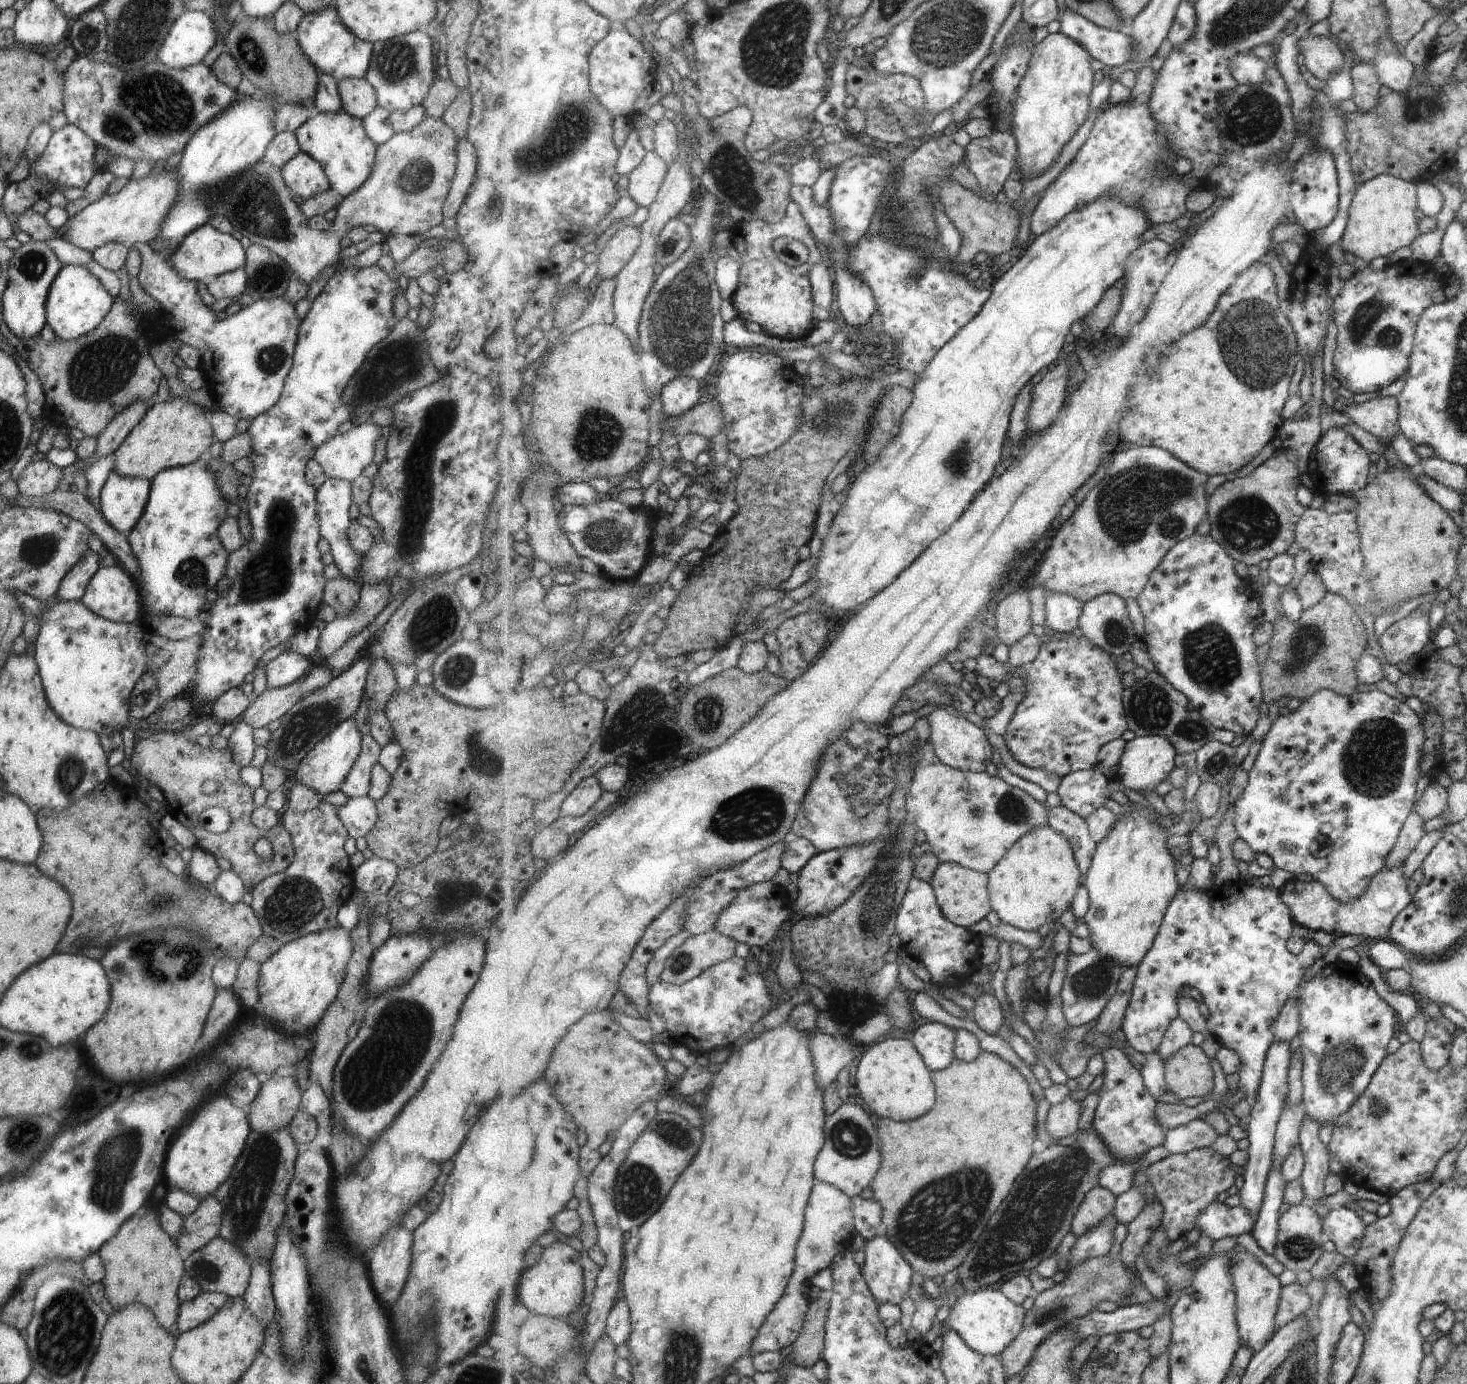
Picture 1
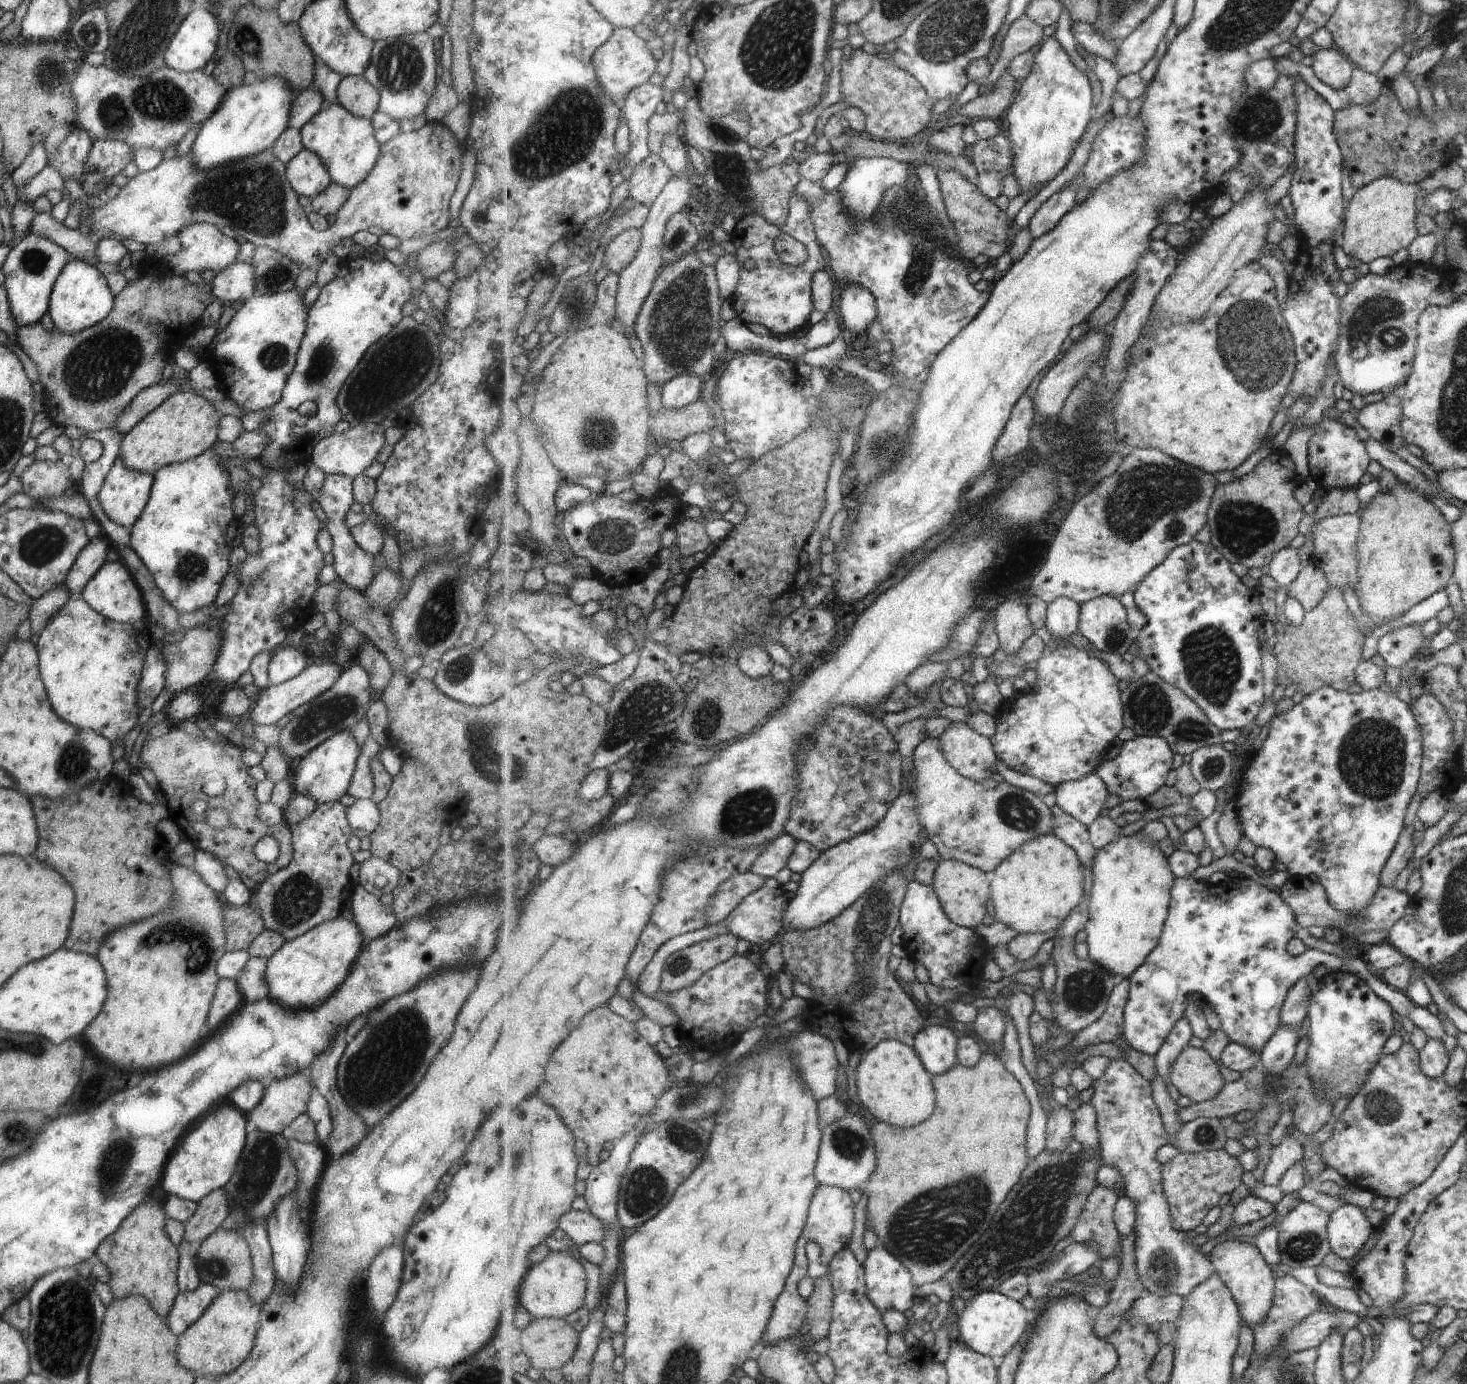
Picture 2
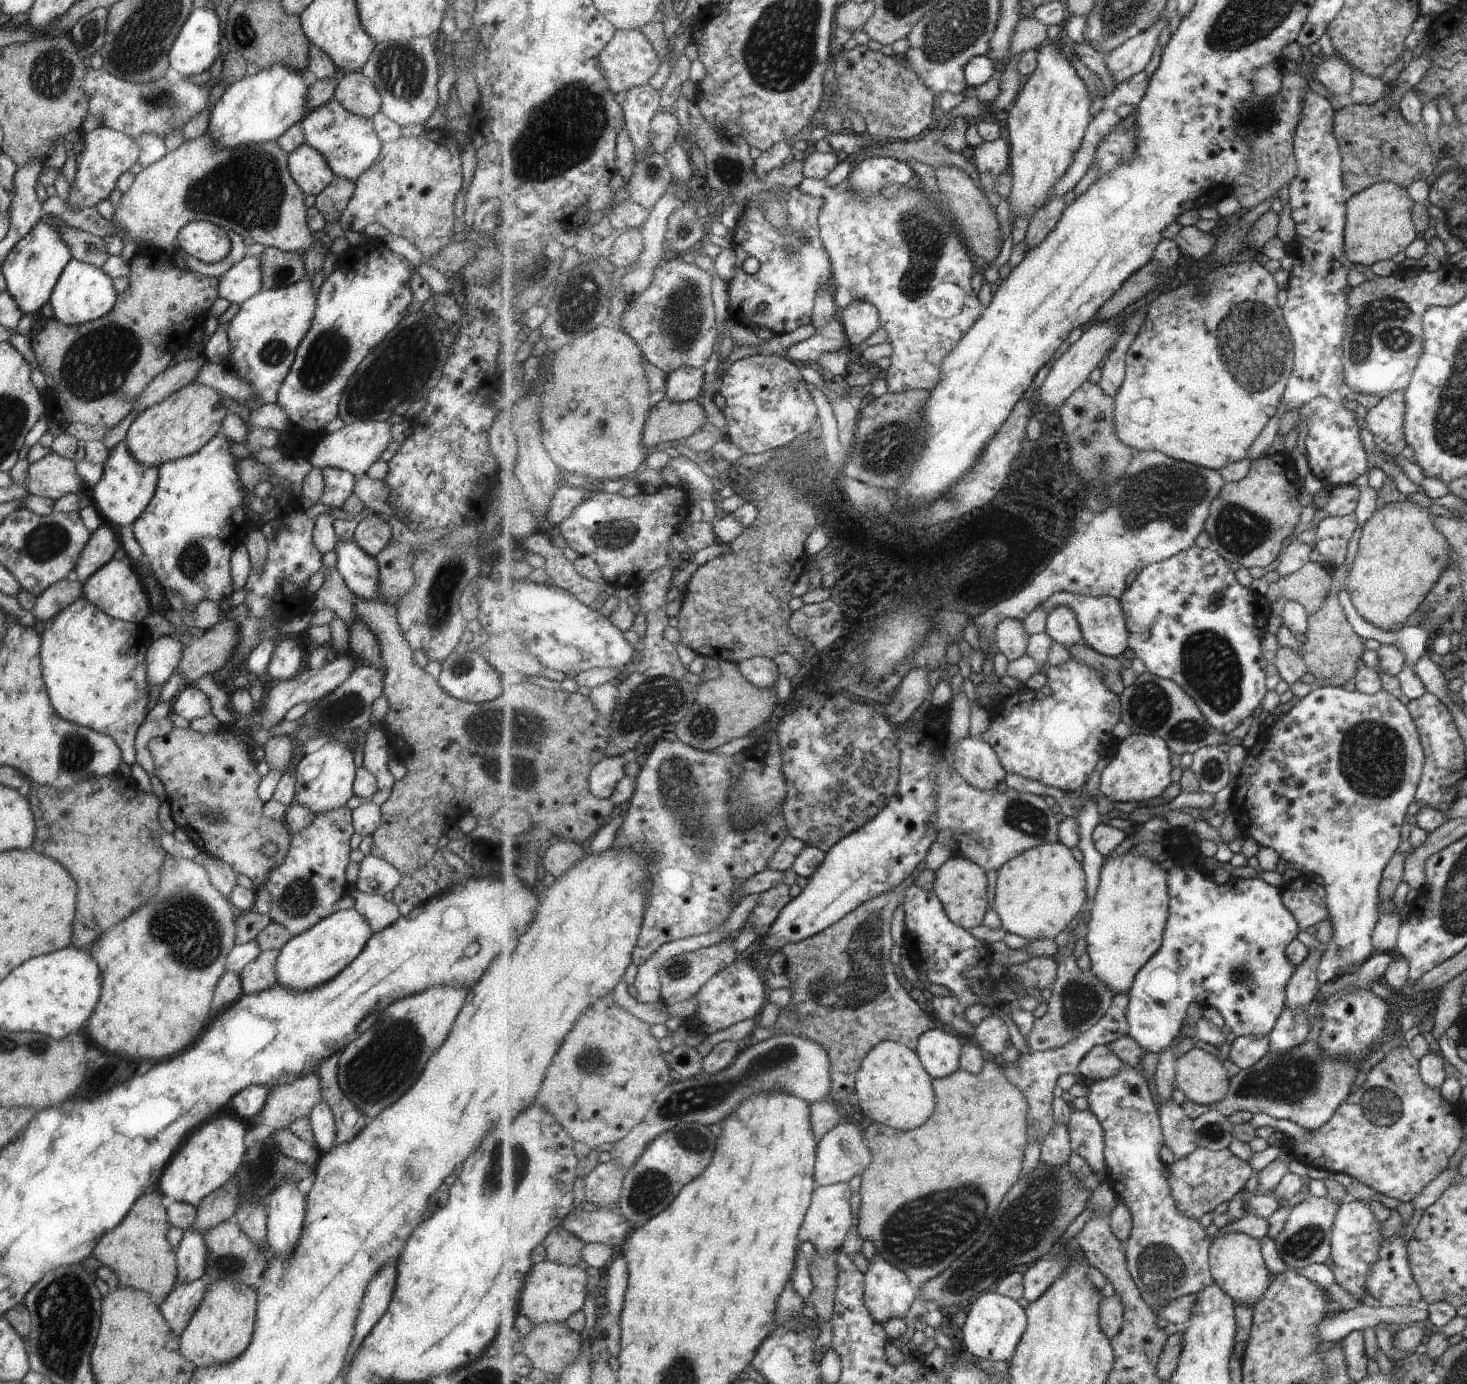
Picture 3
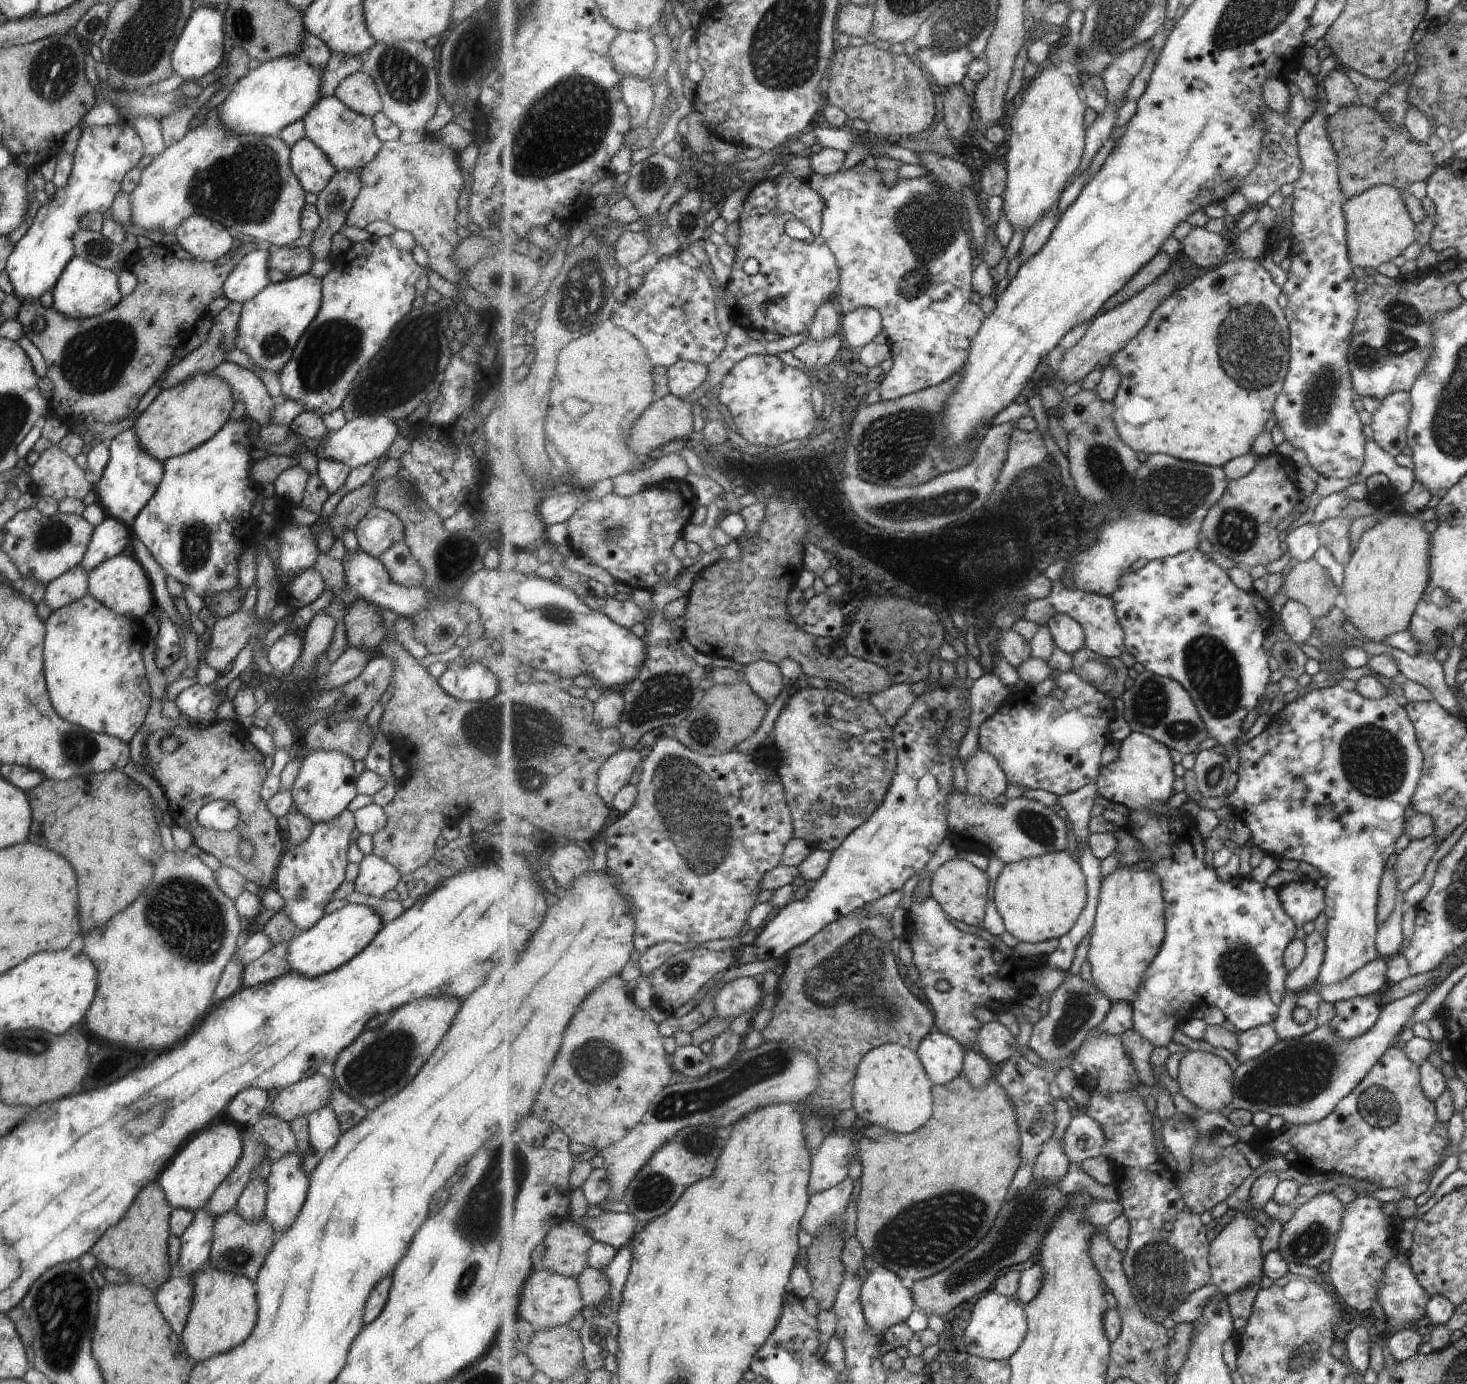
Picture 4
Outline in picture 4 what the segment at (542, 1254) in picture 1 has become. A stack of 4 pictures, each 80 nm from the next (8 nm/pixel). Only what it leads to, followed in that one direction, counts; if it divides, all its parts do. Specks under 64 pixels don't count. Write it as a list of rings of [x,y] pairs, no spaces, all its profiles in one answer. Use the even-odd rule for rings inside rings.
[[[537,1266],[524,1286],[519,1318],[529,1321],[537,1330],[567,1326],[584,1306],[578,1278],[541,1270],[540,1266]]]

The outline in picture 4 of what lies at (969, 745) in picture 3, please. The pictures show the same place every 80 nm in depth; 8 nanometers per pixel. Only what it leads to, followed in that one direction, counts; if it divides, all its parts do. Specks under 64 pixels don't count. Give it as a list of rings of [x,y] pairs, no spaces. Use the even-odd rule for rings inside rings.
[[[977,748],[975,755],[964,765],[967,792],[976,799],[997,805],[1008,789],[1008,778],[1000,762],[988,751]]]

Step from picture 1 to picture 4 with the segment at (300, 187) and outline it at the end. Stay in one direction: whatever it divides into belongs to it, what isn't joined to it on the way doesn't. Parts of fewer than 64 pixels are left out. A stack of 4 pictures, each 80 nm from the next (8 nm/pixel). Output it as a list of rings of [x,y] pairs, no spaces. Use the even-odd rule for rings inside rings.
[[[308,138],[290,146],[289,168],[304,192],[317,194],[336,171],[322,150]]]

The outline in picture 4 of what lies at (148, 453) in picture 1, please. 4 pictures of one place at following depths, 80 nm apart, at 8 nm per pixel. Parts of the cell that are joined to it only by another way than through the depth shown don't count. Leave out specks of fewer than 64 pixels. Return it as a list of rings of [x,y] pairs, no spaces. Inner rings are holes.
[[[195,373],[176,385],[162,389],[139,414],[133,427],[138,445],[163,462],[209,440],[230,418],[234,405],[226,382],[209,373]]]

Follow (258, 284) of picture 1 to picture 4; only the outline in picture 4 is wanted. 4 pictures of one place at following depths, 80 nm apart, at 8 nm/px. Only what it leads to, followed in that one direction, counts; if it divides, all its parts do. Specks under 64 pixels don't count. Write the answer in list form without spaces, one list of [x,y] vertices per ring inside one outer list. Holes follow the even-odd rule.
[[[291,246],[277,247],[269,250],[267,259],[267,274],[271,283],[289,280],[309,271],[312,256],[307,247]]]

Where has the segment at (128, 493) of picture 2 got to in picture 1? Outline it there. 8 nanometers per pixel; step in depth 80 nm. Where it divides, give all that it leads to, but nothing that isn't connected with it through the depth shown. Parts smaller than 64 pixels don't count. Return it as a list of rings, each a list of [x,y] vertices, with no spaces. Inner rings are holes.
[[[109,471],[99,495],[99,510],[117,532],[127,534],[143,512],[150,481]]]

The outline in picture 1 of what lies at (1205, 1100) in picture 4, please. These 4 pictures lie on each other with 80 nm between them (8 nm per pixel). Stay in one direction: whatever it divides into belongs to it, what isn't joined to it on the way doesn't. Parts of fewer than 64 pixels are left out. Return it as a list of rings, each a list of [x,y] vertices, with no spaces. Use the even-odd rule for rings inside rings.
[[[1189,1045],[1176,1052],[1165,1061],[1168,1091],[1178,1100],[1183,1098],[1211,1097],[1215,1088],[1215,1074],[1211,1069],[1211,1059],[1197,1045]]]

